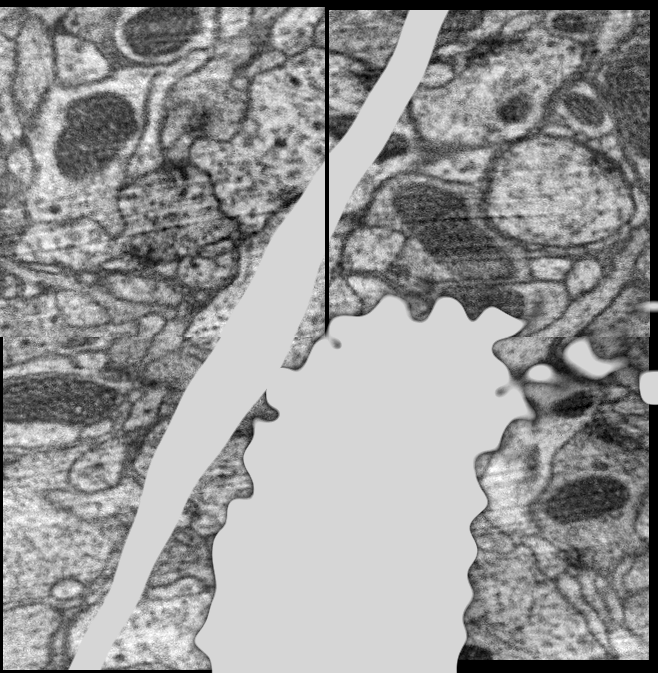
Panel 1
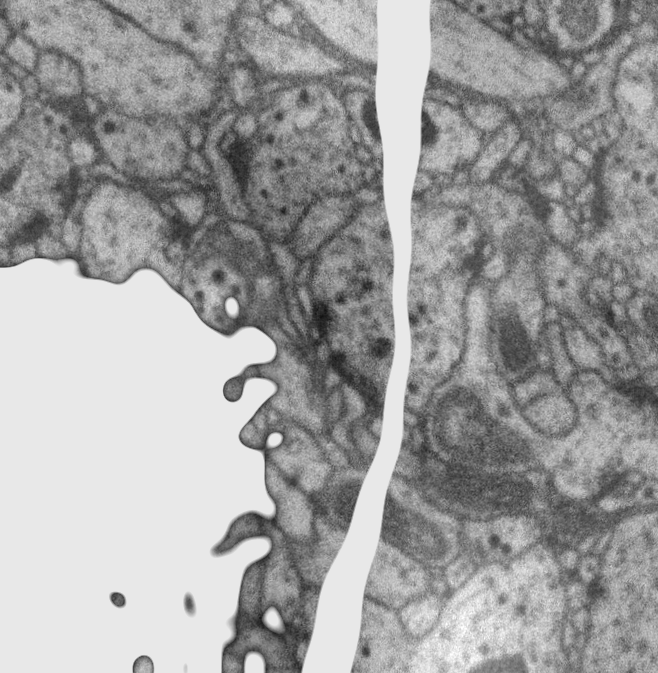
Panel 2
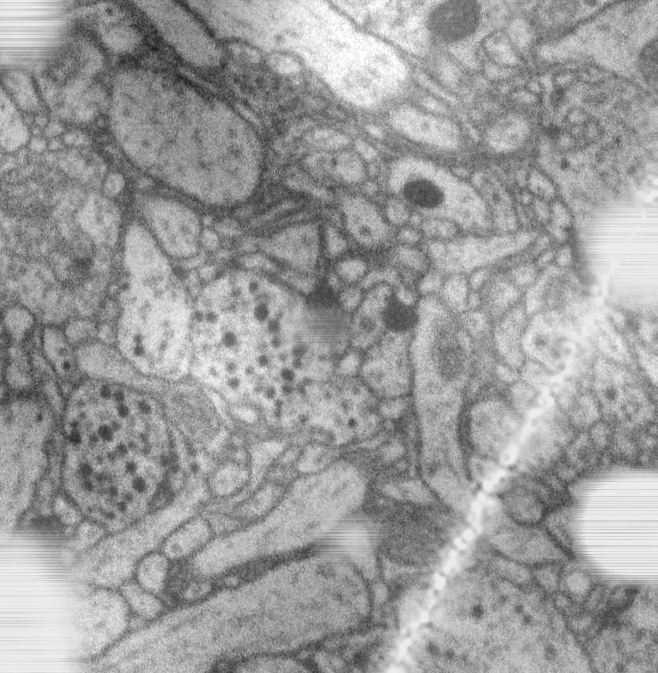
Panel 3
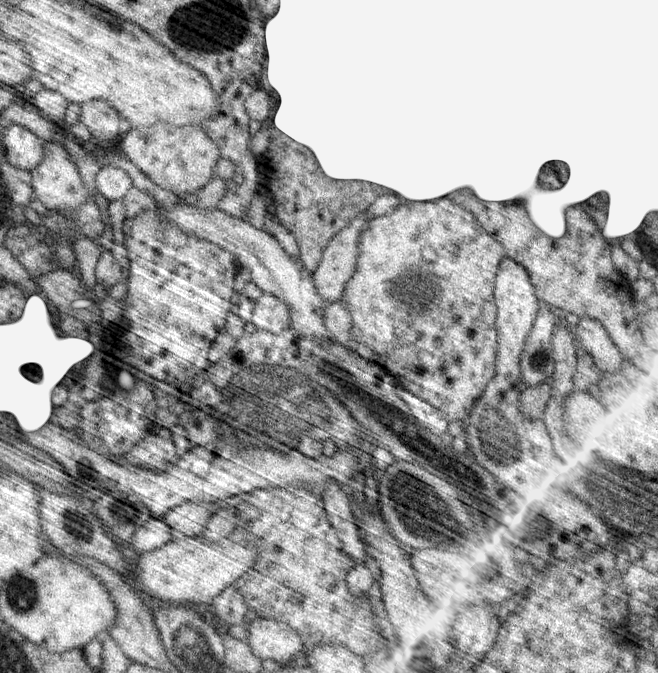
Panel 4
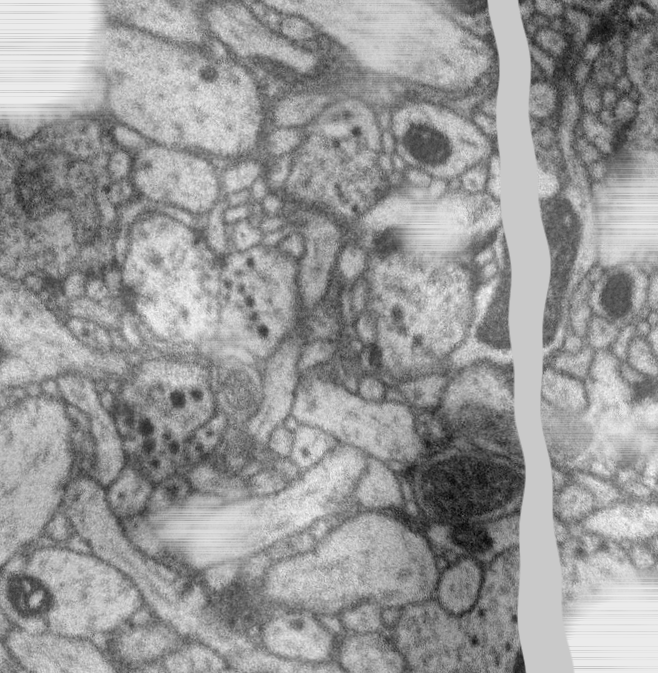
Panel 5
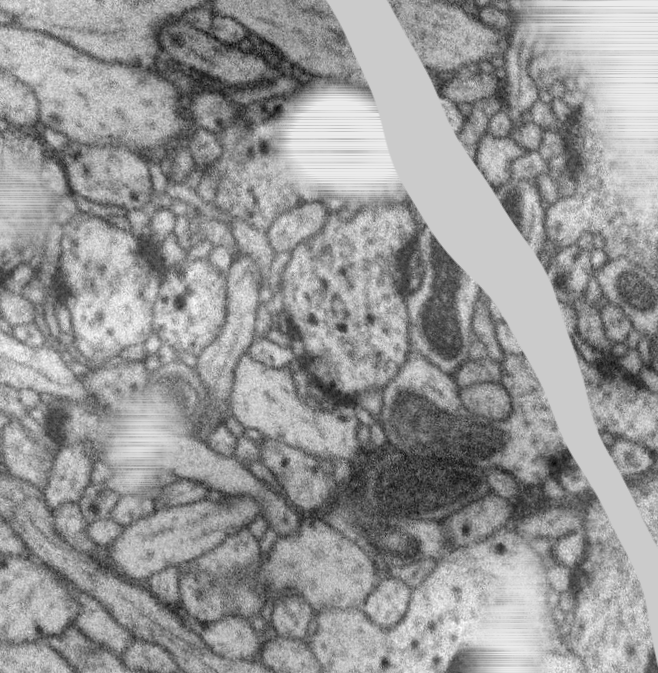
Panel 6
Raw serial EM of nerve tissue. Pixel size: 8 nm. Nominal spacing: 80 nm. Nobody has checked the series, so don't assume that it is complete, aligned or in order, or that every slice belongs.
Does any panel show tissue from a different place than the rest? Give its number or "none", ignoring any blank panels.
1

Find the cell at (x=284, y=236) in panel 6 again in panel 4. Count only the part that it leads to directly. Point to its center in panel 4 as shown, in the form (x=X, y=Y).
(x=341, y=258)

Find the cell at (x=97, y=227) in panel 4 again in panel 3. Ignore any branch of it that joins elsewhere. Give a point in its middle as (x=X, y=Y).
(x=7, y=127)

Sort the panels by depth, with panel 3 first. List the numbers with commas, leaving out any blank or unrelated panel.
3, 5, 6, 2, 4

